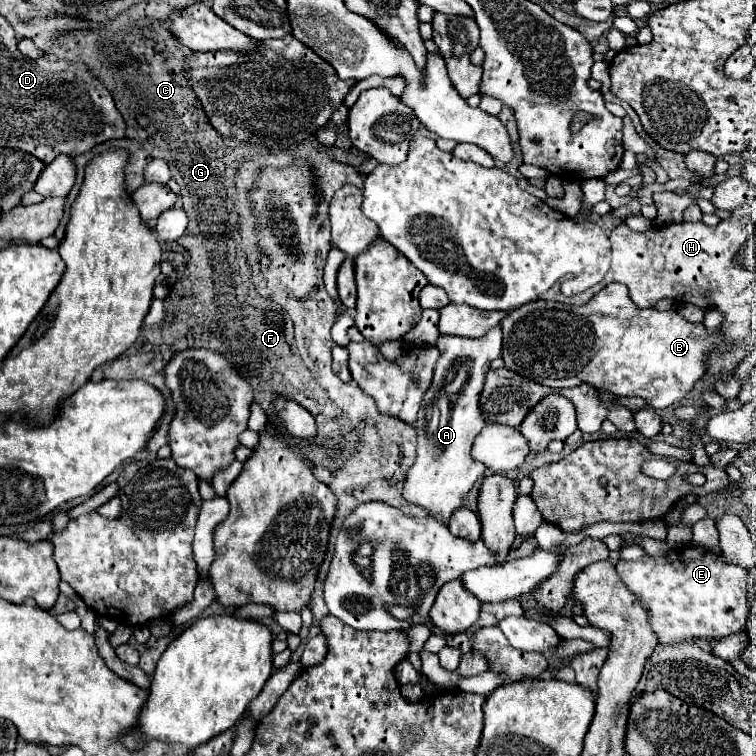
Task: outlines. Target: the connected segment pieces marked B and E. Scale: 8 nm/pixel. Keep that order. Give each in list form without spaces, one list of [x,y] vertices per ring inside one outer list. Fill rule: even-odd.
[[[611,283],[605,285],[589,303],[575,307],[575,305],[567,305],[567,303],[557,303],[557,301],[543,301],[537,299],[535,303],[525,303],[523,307],[517,307],[515,311],[511,311],[503,321],[501,321],[501,329],[503,329],[503,359],[505,359],[505,367],[535,381],[535,383],[543,383],[547,387],[579,387],[581,383],[589,383],[595,389],[605,389],[613,395],[623,395],[623,397],[643,397],[653,409],[663,409],[673,405],[675,401],[679,401],[681,397],[685,397],[697,379],[701,379],[705,375],[705,357],[709,355],[709,351],[717,351],[719,345],[723,345],[721,341],[721,333],[707,333],[707,329],[699,323],[693,325],[689,321],[685,321],[677,311],[657,311],[655,307],[651,309],[639,309],[635,307],[635,303],[631,303],[629,293],[623,285],[619,283]]]
[[[685,545],[671,549],[667,557],[647,555],[639,561],[619,561],[617,571],[625,585],[647,607],[651,627],[663,645],[727,637],[745,629],[749,615],[749,571],[727,563],[721,555],[695,545]]]

